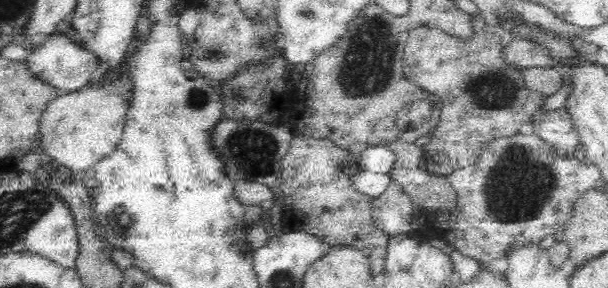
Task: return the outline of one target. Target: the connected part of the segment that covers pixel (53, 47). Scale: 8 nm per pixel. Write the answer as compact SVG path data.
M55 36L37 46L39 48L33 50L26 59L29 71L40 81L43 80L56 89L63 88L69 93L87 85L91 80L91 74L97 70L97 66L100 64L99 57L91 49L69 40L67 36Z

